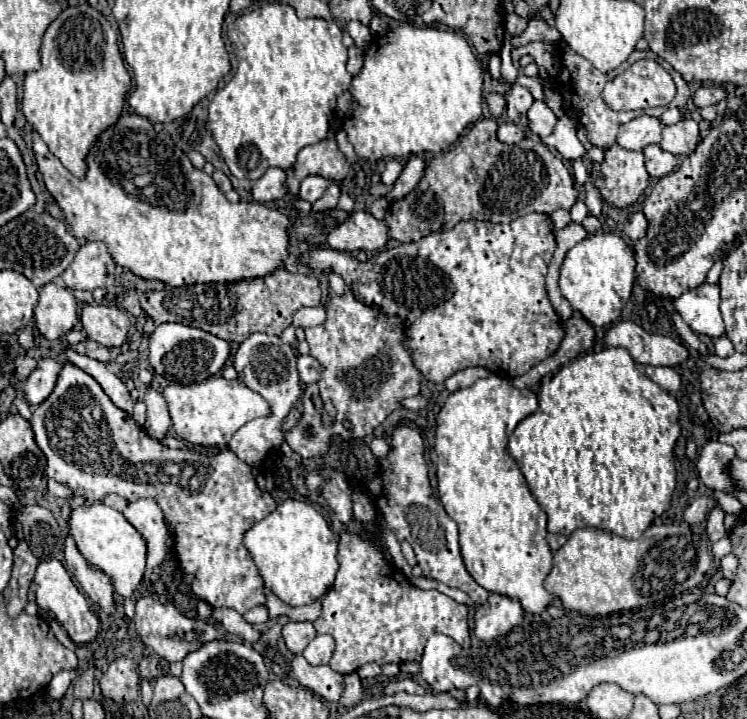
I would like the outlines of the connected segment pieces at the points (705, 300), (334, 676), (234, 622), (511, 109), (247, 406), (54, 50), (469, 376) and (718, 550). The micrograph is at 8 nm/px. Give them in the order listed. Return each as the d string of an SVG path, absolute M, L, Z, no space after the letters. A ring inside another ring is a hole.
M703 282L695 290L687 290L673 300L675 310L691 326L693 332L719 338L725 334L725 324L719 310L719 286Z
M303 656L291 658L291 668L301 686L311 688L317 696L337 702L343 694L343 676L329 666L311 666Z
M215 608L215 610L213 610L213 618L219 620L229 634L235 634L235 636L243 638L245 642L255 644L255 642L261 638L261 634L259 634L257 630L253 630L253 626L247 624L247 622L245 622L235 610L231 610L231 608Z
M513 84L507 92L505 92L505 100L507 100L507 116L511 122L519 124L519 126L527 126L527 110L533 104L533 96L527 88Z
M216 374L191 386L169 384L163 388L163 396L169 406L173 428L181 440L201 446L227 446L231 436L245 426L249 420L269 414L267 402L253 390L249 390L241 380L225 380Z
M87 2L79 4L79 6L69 6L65 8L47 28L45 36L43 36L43 46L41 46L41 70L37 72L29 72L25 76L25 84L23 84L25 92L23 92L23 114L29 122L29 126L33 126L43 142L49 146L49 150L61 160L61 164L75 176L83 178L85 174L85 158L91 150L91 146L95 144L95 140L99 138L99 134L109 128L111 124L115 124L121 116L123 110L123 102L125 96L131 88L131 78L129 72L123 64L119 46L117 46L117 34L111 30L109 22L105 20L105 16L95 10L93 6L89 6Z
M465 368L465 370L459 370L453 376L449 376L445 380L445 388L449 392L455 392L455 390L461 390L461 388L473 386L479 378L489 378L489 376L491 376L491 372L487 368Z
M729 536L721 538L719 542L715 542L715 544L713 544L713 548L711 548L711 552L713 552L713 556L715 556L717 560L721 560L725 554L729 554L729 552L731 552L731 542L729 542Z

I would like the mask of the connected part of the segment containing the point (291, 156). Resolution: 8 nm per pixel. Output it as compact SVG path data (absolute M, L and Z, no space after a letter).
M280 1L268 2L257 10L241 14L227 28L227 40L237 58L237 72L211 100L209 128L229 172L235 178L257 180L271 166L287 170L303 146L317 144L327 136L337 96L351 86L351 74L345 70L347 48L341 42L341 28L333 20L297 18L295 8Z

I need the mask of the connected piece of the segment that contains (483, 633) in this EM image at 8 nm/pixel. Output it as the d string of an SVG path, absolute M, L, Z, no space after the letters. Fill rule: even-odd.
M491 594L487 604L479 606L475 612L475 636L485 642L505 636L523 622L523 616L525 612L519 600Z

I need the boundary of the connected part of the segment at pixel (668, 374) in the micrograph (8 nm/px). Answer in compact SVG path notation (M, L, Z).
M645 366L645 374L667 392L675 392L681 386L681 378L673 368L665 366Z

